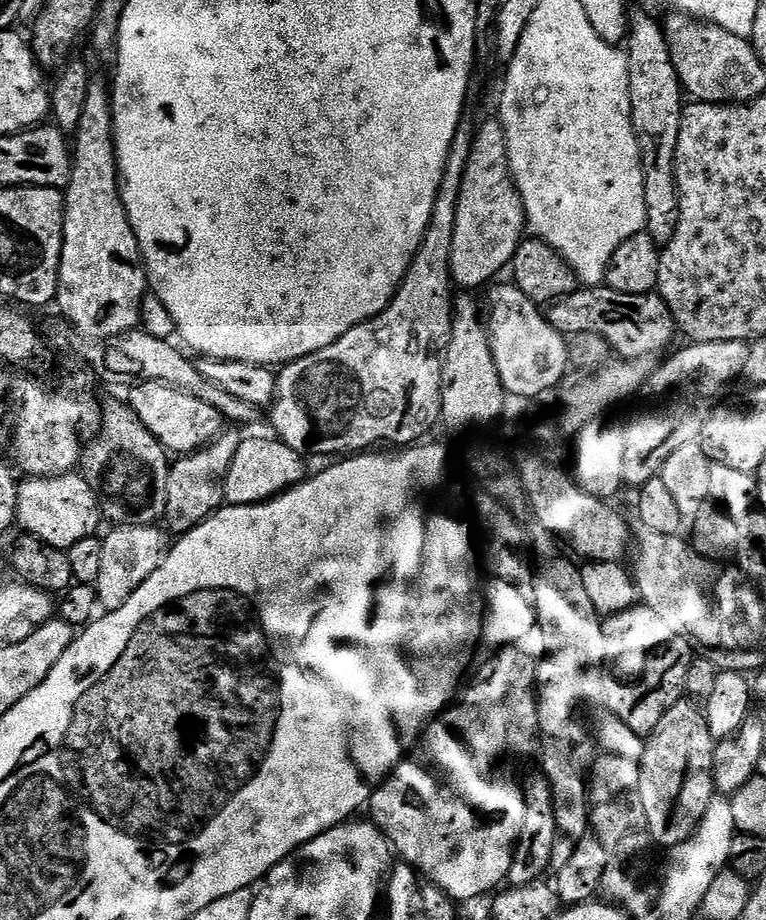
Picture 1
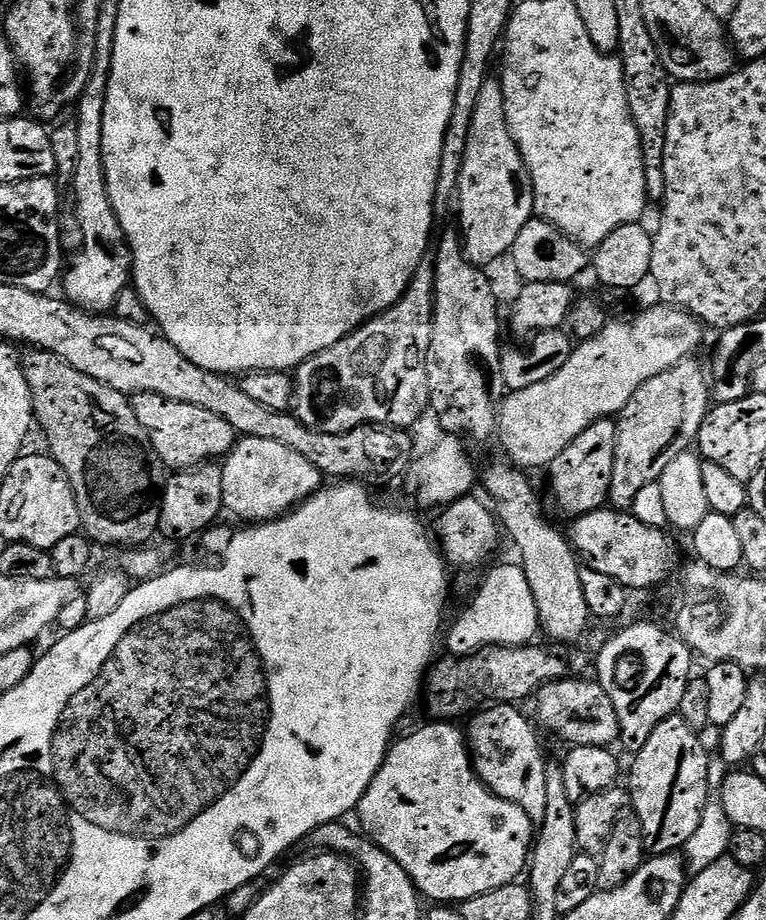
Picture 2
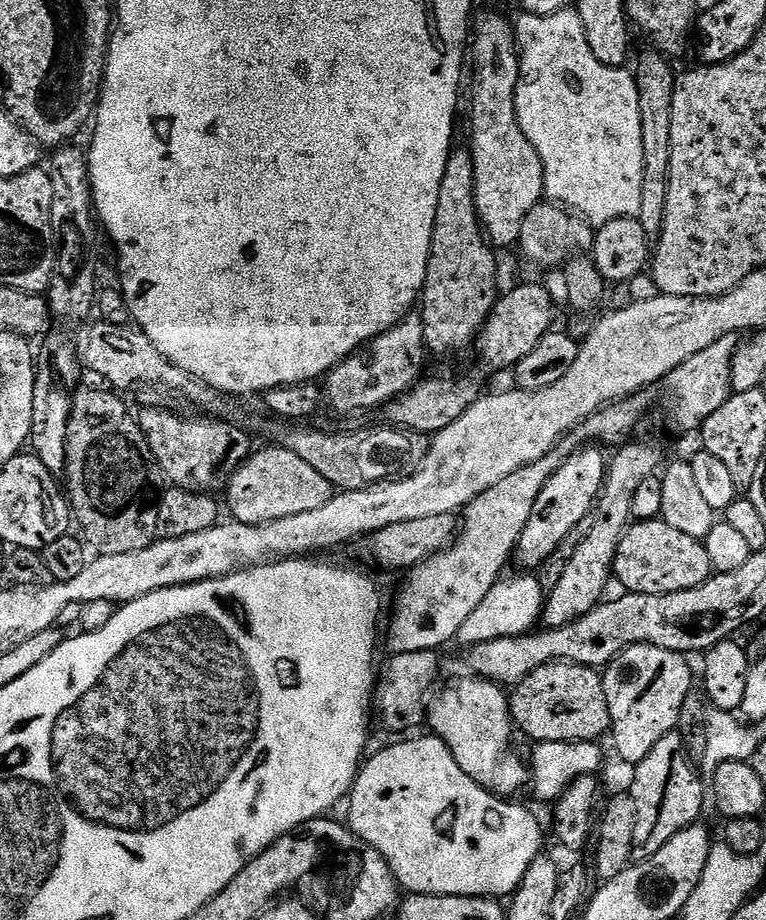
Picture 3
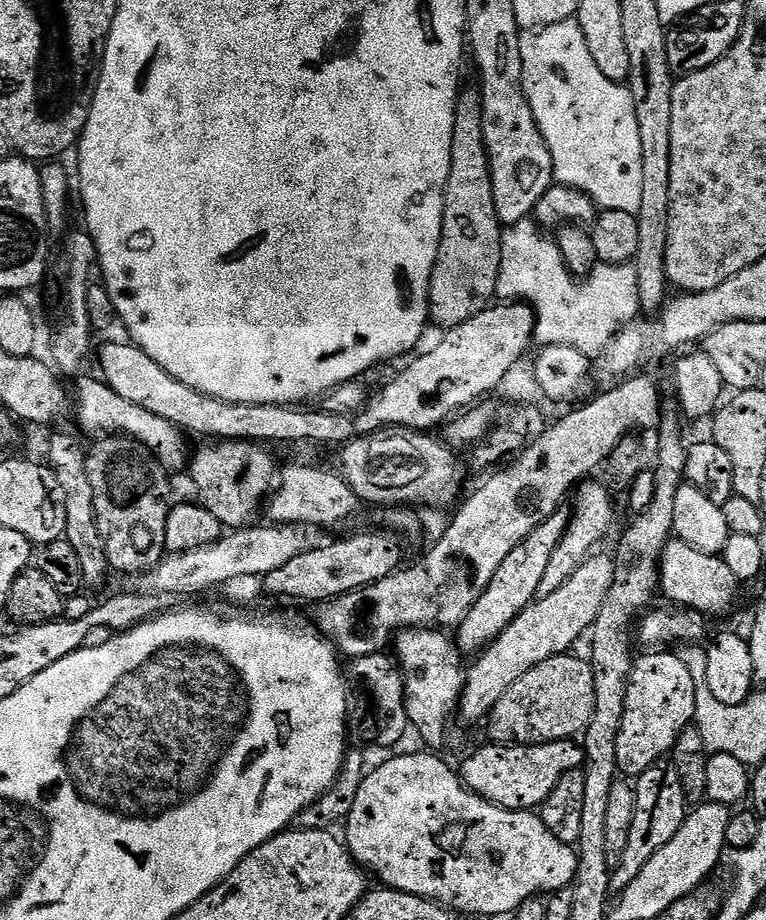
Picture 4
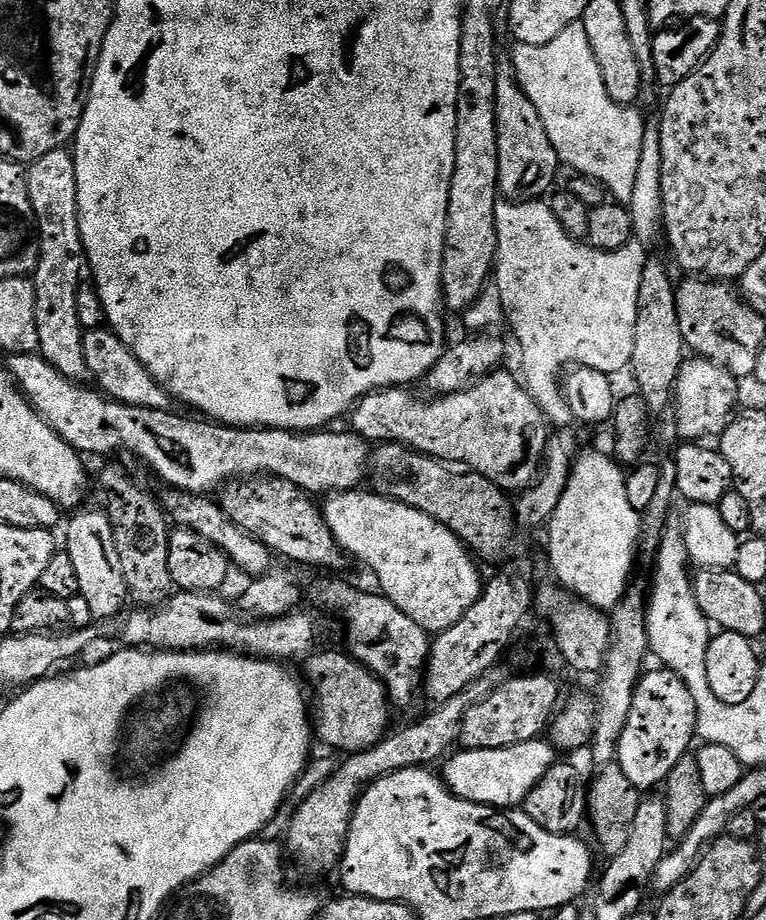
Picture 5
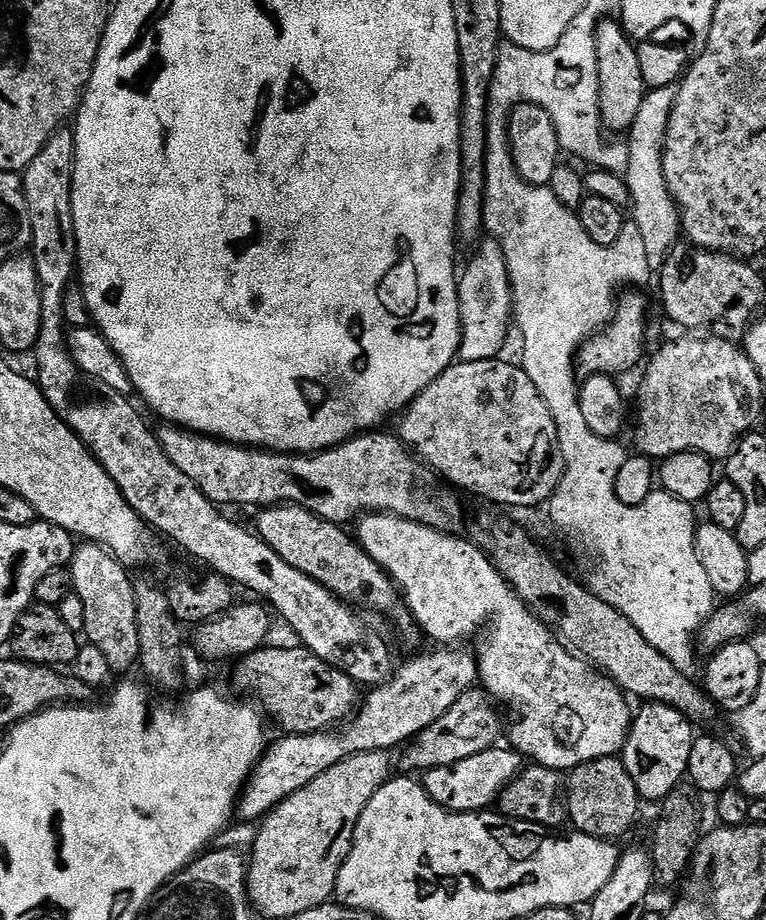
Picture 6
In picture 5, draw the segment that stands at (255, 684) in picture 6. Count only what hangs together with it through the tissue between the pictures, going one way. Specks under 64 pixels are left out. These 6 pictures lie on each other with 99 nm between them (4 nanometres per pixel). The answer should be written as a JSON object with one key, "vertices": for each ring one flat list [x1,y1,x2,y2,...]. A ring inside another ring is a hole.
{"vertices":[[316,650,303,661,304,676,303,679,310,685,310,692,316,695,316,704,314,700,314,736,317,741,320,740,328,748,337,748,343,754,355,754,370,750,379,740,383,740,389,735,388,728,388,708,390,701,388,691,384,689,384,683,375,676,366,666,362,666,349,656,347,651,340,652,320,652]]}

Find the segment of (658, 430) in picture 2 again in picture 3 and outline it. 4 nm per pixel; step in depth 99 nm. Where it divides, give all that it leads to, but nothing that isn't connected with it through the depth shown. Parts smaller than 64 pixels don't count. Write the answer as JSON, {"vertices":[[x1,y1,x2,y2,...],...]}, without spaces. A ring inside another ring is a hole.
{"vertices":[[635,440,617,447,613,451,616,453,610,456,600,499,597,500,594,515,587,525,588,533,581,538,580,545,565,562,552,593,550,591,547,593,542,620,549,628,562,628,567,624,573,624,605,599,604,591,608,588,608,580,610,584,614,576,612,567,616,551,622,542,624,531,633,523,634,493,638,490,638,486,642,486,642,482,646,482,646,478,657,475,661,467,660,459,664,456,663,450,658,445]]}

